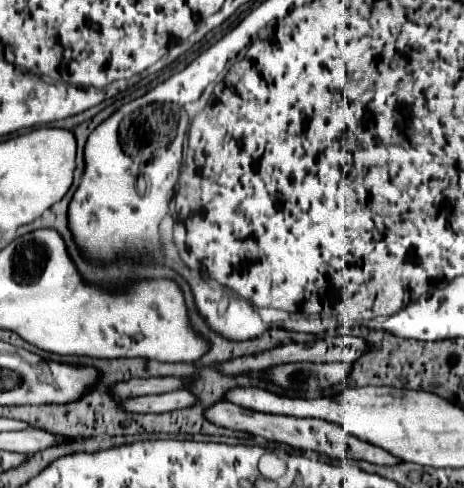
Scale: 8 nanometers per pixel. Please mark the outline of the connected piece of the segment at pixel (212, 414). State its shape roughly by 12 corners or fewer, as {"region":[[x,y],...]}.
{"region":[[219,400],[205,418],[299,450],[393,466],[401,460],[317,418]]}

